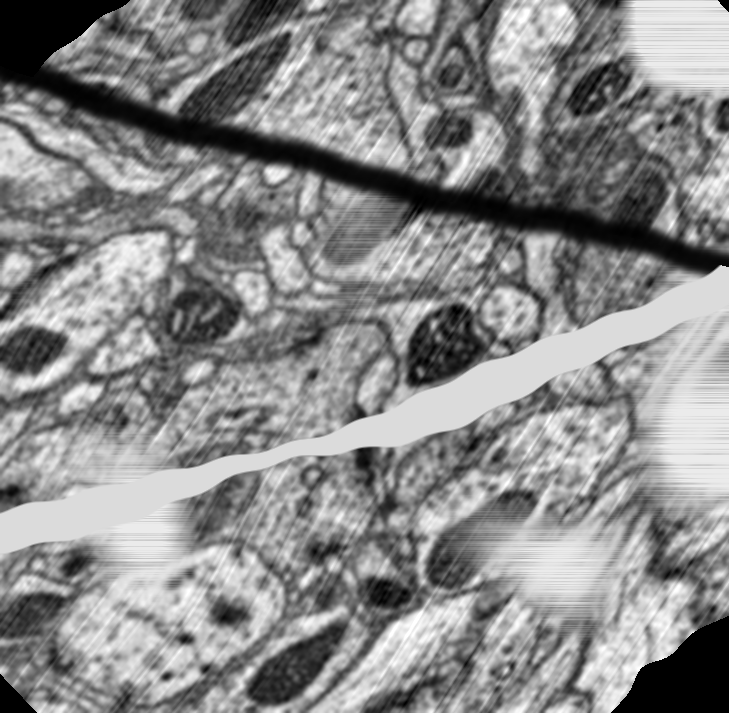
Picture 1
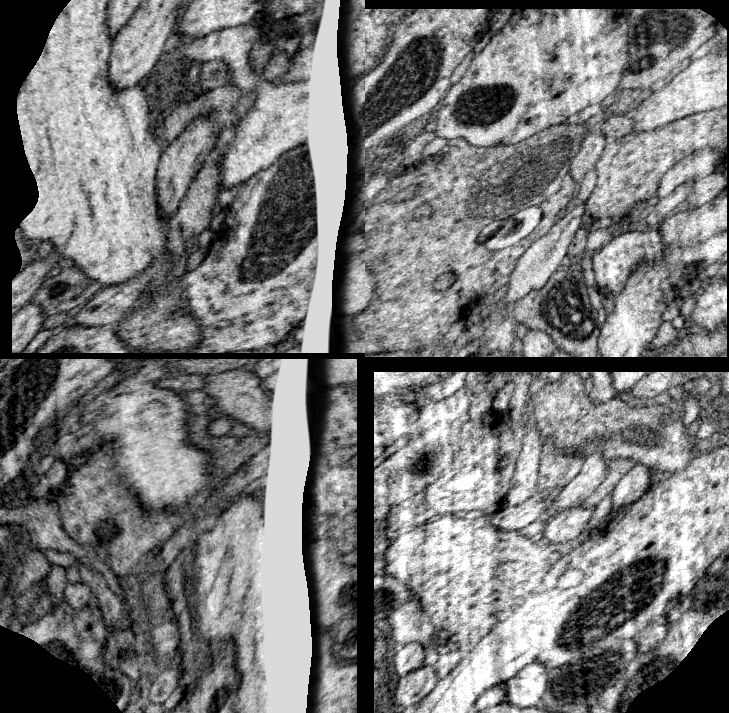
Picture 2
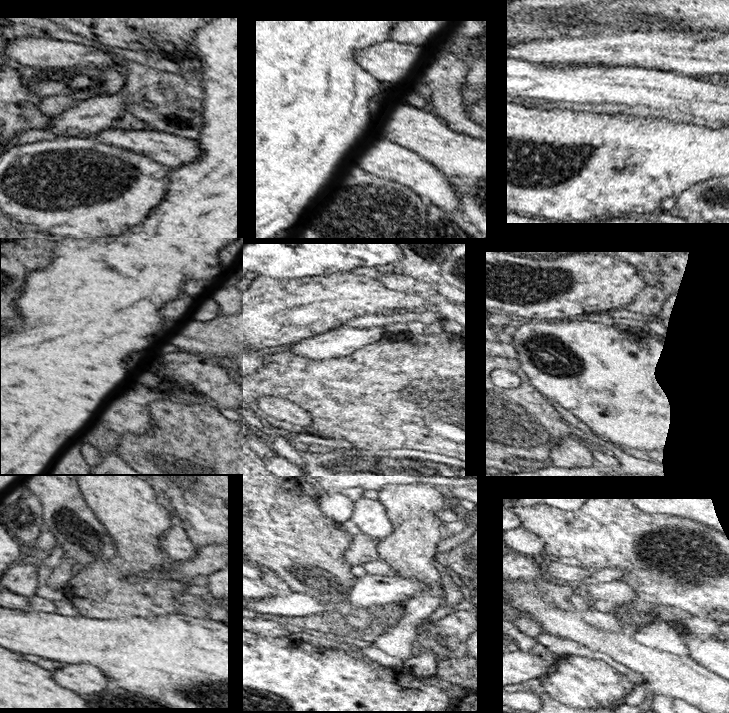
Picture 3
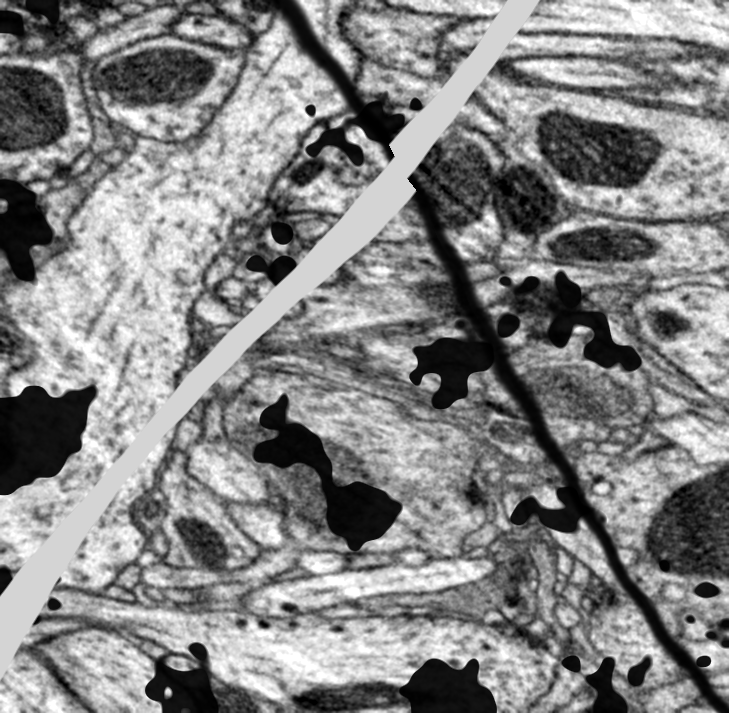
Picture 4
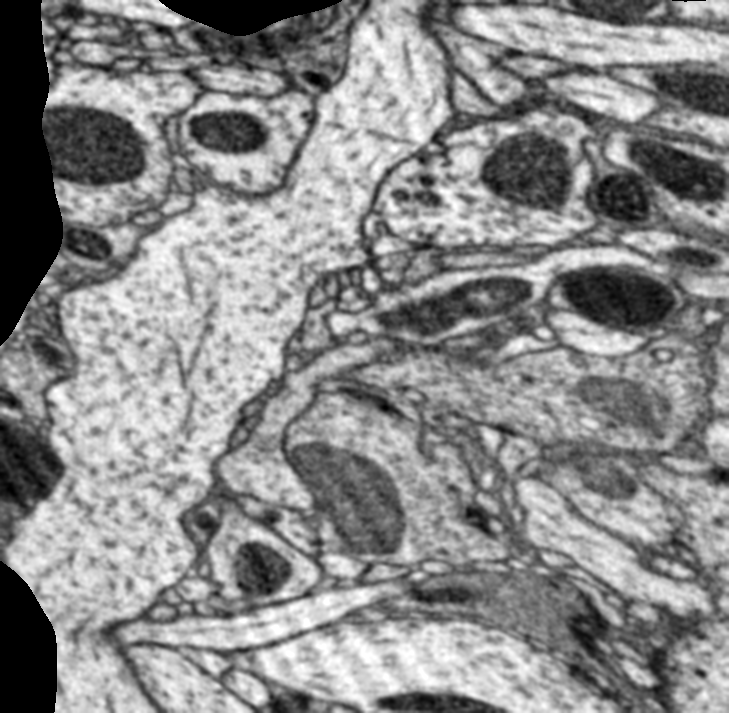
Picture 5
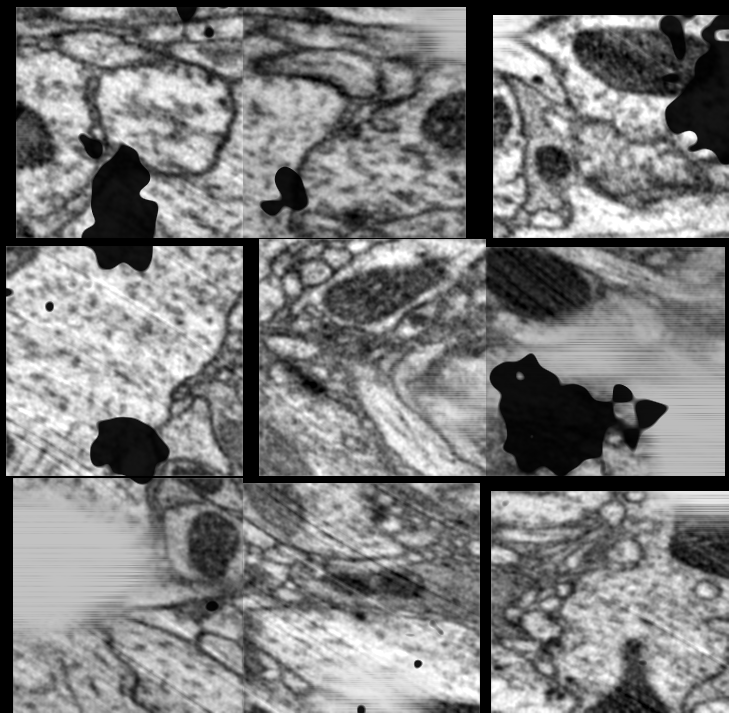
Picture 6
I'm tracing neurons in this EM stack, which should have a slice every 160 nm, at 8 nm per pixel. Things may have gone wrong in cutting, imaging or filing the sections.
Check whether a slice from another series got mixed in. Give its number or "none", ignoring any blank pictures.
none

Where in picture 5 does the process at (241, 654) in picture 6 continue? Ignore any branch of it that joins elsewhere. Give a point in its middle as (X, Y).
(246, 687)

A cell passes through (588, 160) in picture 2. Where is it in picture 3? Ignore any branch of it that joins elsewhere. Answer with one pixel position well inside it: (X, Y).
(572, 454)

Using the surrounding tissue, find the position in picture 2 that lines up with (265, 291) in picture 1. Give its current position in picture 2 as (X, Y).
(509, 346)

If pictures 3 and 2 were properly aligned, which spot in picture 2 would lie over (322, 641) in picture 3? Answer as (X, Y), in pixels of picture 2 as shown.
(640, 474)

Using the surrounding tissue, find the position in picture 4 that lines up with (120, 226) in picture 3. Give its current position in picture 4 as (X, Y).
(199, 122)

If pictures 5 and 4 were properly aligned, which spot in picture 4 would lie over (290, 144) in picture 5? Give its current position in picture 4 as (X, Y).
(216, 89)

